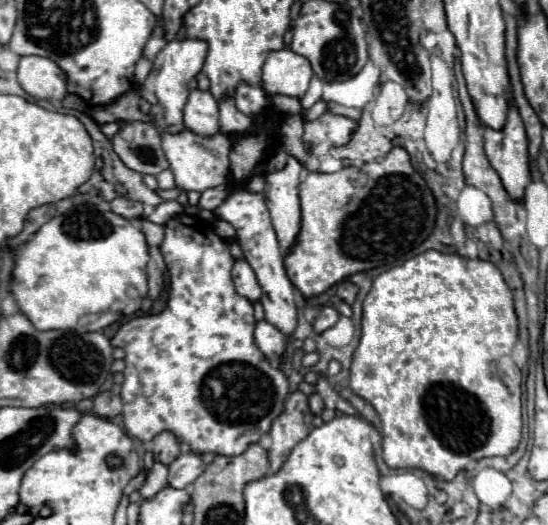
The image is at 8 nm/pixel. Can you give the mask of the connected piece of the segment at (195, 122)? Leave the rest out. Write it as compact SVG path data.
M193 89L183 109L185 127L193 133L217 133L219 131L219 109L217 101L209 91Z

